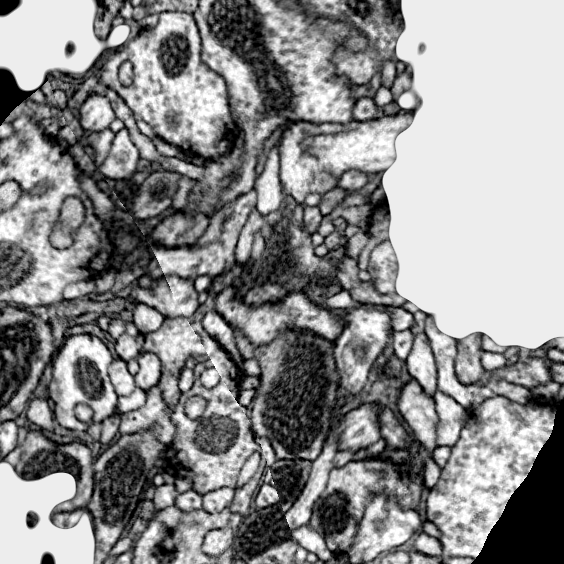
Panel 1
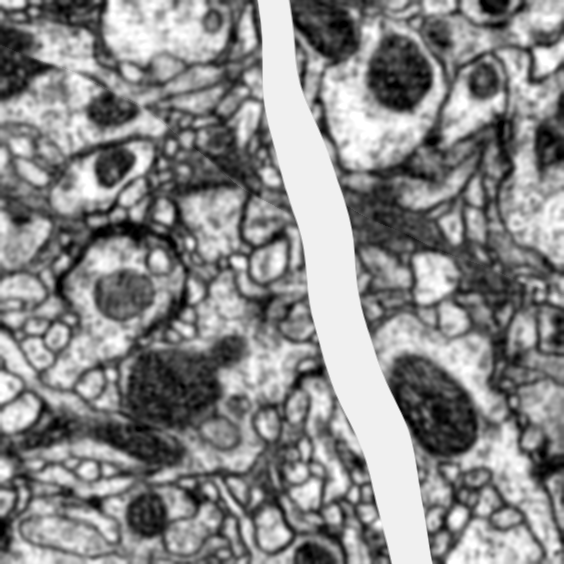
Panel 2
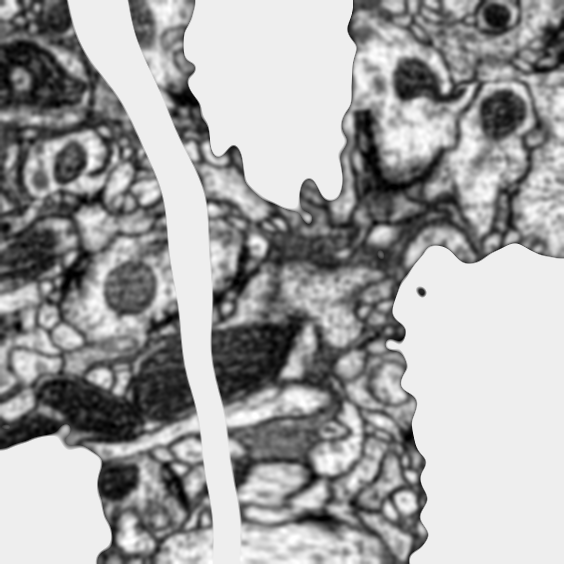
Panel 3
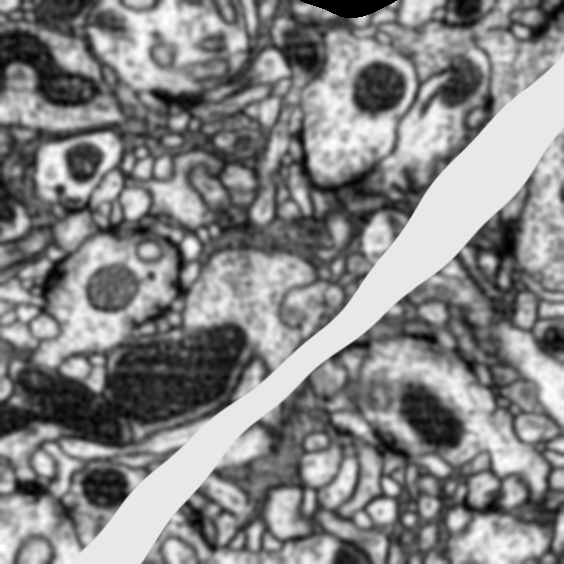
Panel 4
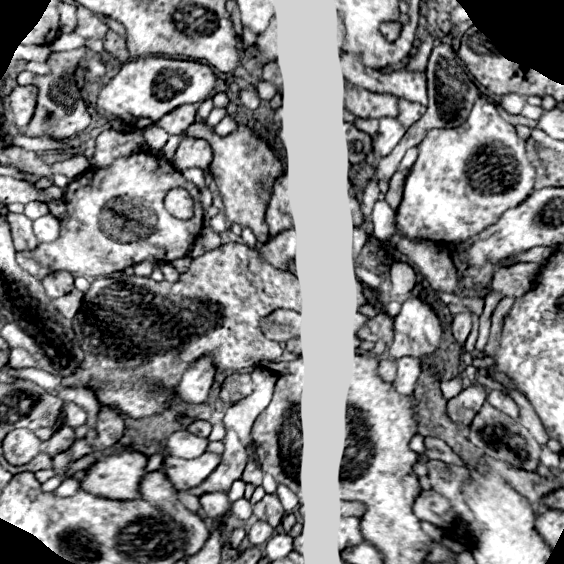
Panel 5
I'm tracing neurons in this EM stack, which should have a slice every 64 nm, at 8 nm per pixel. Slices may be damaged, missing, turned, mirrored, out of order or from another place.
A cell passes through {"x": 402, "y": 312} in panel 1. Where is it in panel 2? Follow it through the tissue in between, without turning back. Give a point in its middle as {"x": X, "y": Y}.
{"x": 293, "y": 472}

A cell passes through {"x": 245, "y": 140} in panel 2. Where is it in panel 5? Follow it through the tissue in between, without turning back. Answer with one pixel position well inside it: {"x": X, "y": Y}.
{"x": 389, "y": 132}

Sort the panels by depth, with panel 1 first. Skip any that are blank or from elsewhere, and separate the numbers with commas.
1, 3, 4, 5, 2

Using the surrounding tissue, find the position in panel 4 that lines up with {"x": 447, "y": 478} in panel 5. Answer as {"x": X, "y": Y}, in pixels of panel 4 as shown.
{"x": 528, "y": 396}

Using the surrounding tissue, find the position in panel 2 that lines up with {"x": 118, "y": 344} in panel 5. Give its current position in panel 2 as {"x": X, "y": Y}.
{"x": 181, "y": 412}

